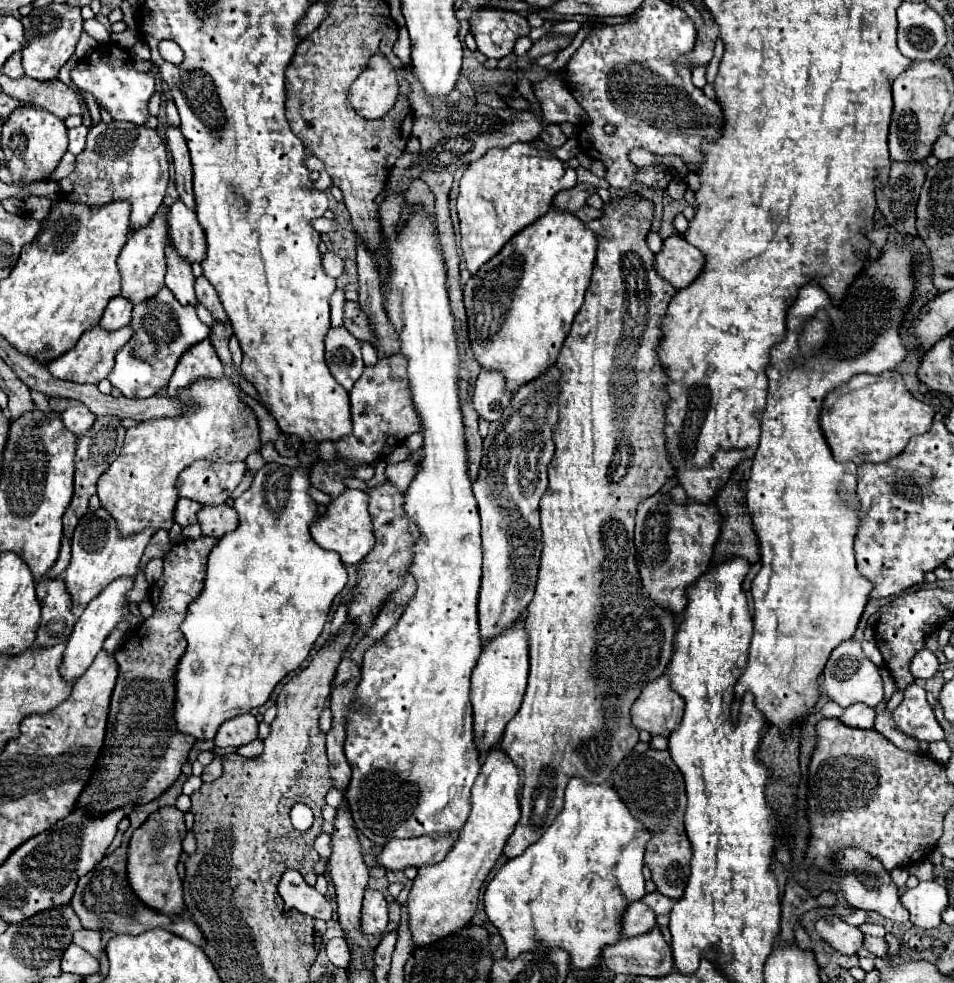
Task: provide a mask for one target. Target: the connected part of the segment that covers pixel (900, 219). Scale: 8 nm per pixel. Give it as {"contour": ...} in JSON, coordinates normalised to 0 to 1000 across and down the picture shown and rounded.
{"contour":[[[936,165],[932,187],[919,193],[919,212],[928,220],[928,226],[944,238],[961,240],[959,210],[968,185],[970,175],[965,167]]]}

